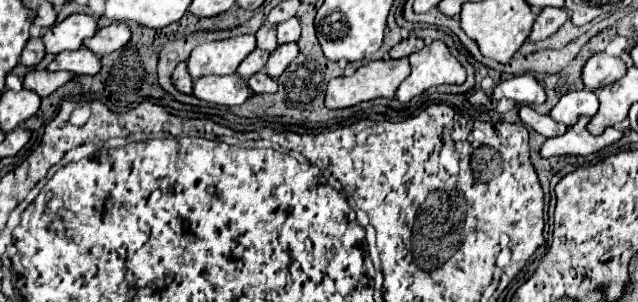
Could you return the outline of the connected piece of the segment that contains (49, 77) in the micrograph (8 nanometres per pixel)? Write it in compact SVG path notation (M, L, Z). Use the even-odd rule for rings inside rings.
M31 70L23 80L23 88L37 92L41 98L55 92L67 80L71 80L71 72L49 72L49 70Z

